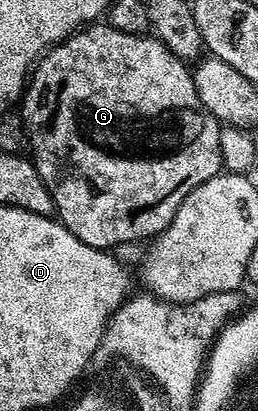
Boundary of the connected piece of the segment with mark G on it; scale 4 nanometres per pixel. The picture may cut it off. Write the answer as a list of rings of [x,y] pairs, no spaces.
[[[96,21],[84,26],[74,35],[68,35],[62,43],[54,44],[34,64],[21,96],[22,103],[21,118],[30,143],[29,155],[41,181],[45,181],[53,197],[55,215],[59,222],[69,229],[69,233],[73,233],[73,237],[85,241],[85,245],[90,247],[115,249],[111,247],[119,247],[122,243],[139,243],[142,239],[154,240],[162,235],[164,229],[173,221],[181,201],[185,201],[187,194],[197,189],[197,185],[220,174],[223,167],[223,150],[219,136],[221,124],[207,112],[205,105],[201,105],[201,97],[197,97],[194,74],[184,60],[169,53],[163,42],[150,34],[121,33],[110,27],[106,21]]]

